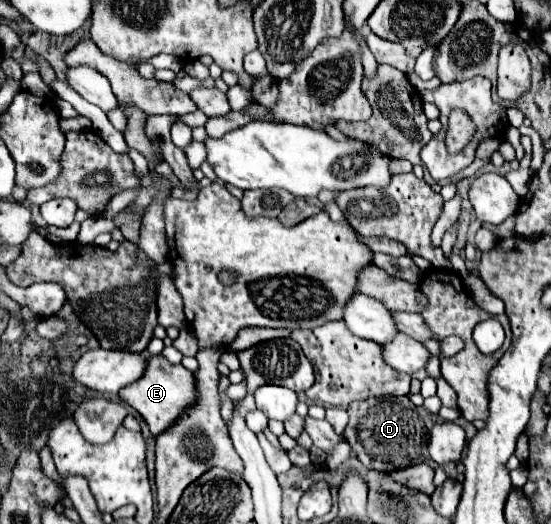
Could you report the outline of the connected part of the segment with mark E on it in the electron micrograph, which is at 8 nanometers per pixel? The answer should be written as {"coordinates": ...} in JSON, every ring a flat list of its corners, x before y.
{"coordinates":[[161,354,159,356,149,356,143,376,139,380,135,380,133,384,125,386,123,390,119,390,119,398,123,402,127,402,131,408,135,408,143,416,143,420,147,420,147,426,149,426,151,434,157,436,157,434,161,434,161,430,171,426,171,422,189,404,195,402,195,398,197,398,195,378,193,378,193,372,189,372,185,366,171,364]]}

